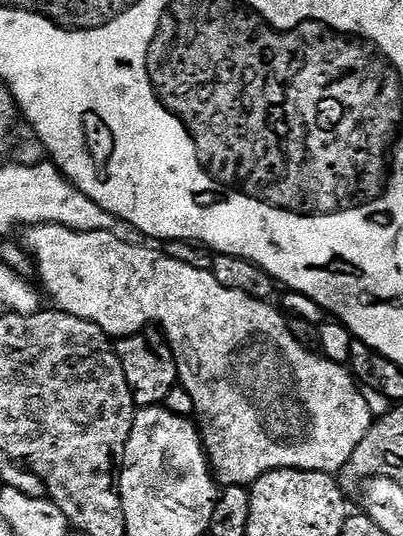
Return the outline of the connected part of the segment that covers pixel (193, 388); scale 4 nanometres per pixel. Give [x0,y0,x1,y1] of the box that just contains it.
[22,225,374,487]

